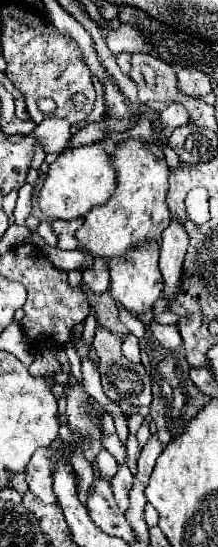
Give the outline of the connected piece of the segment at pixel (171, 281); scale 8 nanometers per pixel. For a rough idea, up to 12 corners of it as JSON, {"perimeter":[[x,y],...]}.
{"perimeter":[[172,219],[160,243],[164,293],[178,291],[188,233]]}

